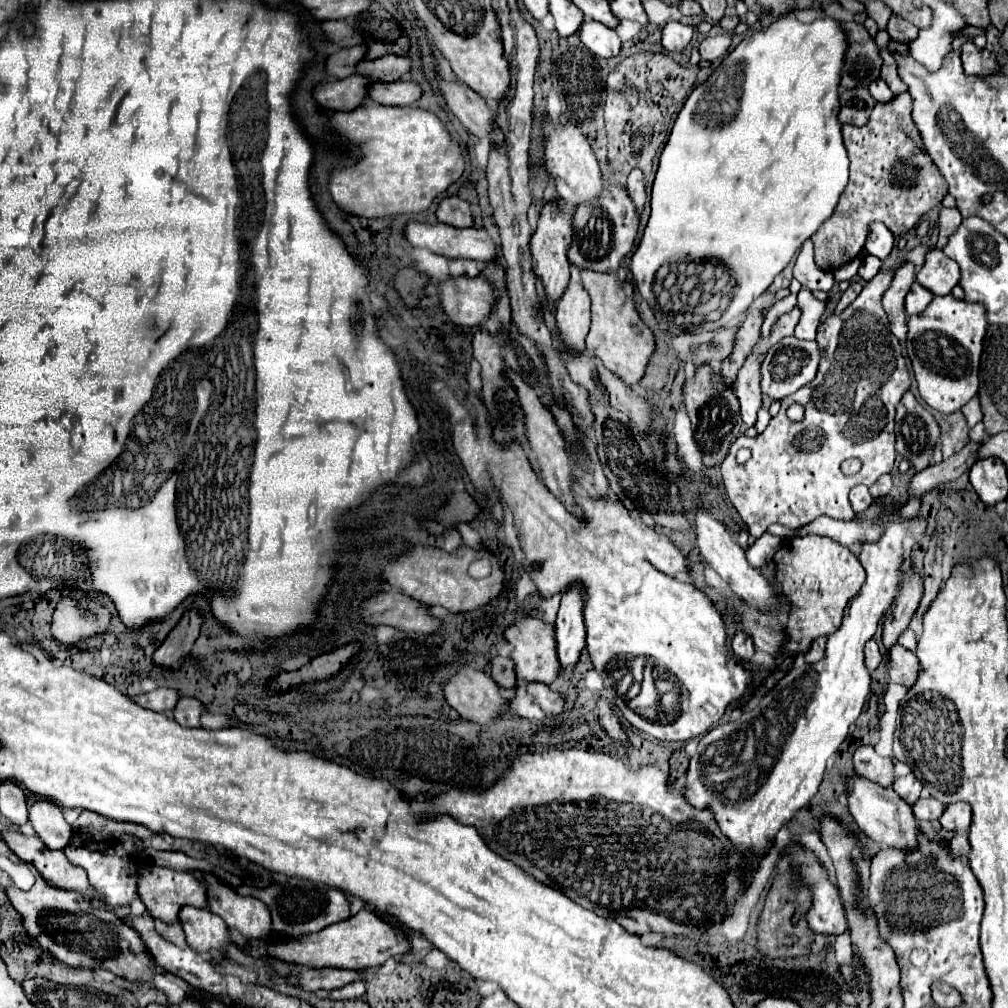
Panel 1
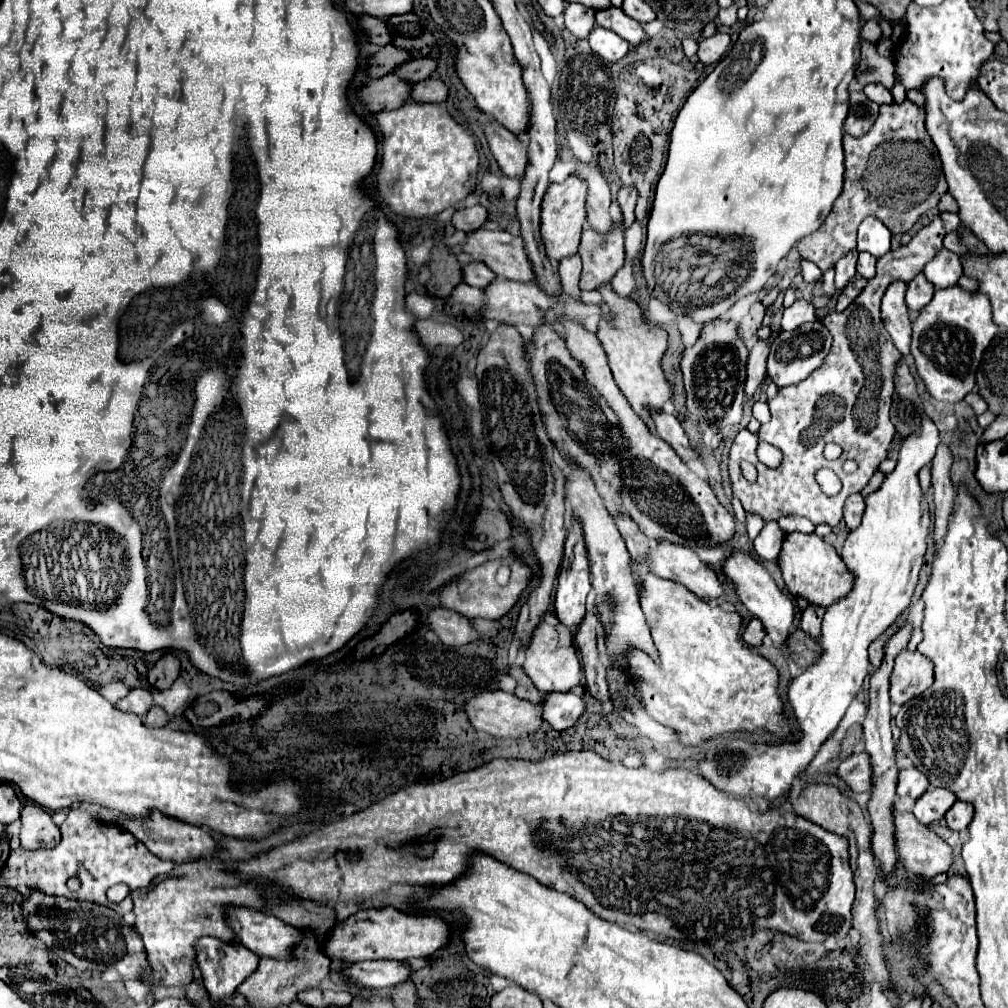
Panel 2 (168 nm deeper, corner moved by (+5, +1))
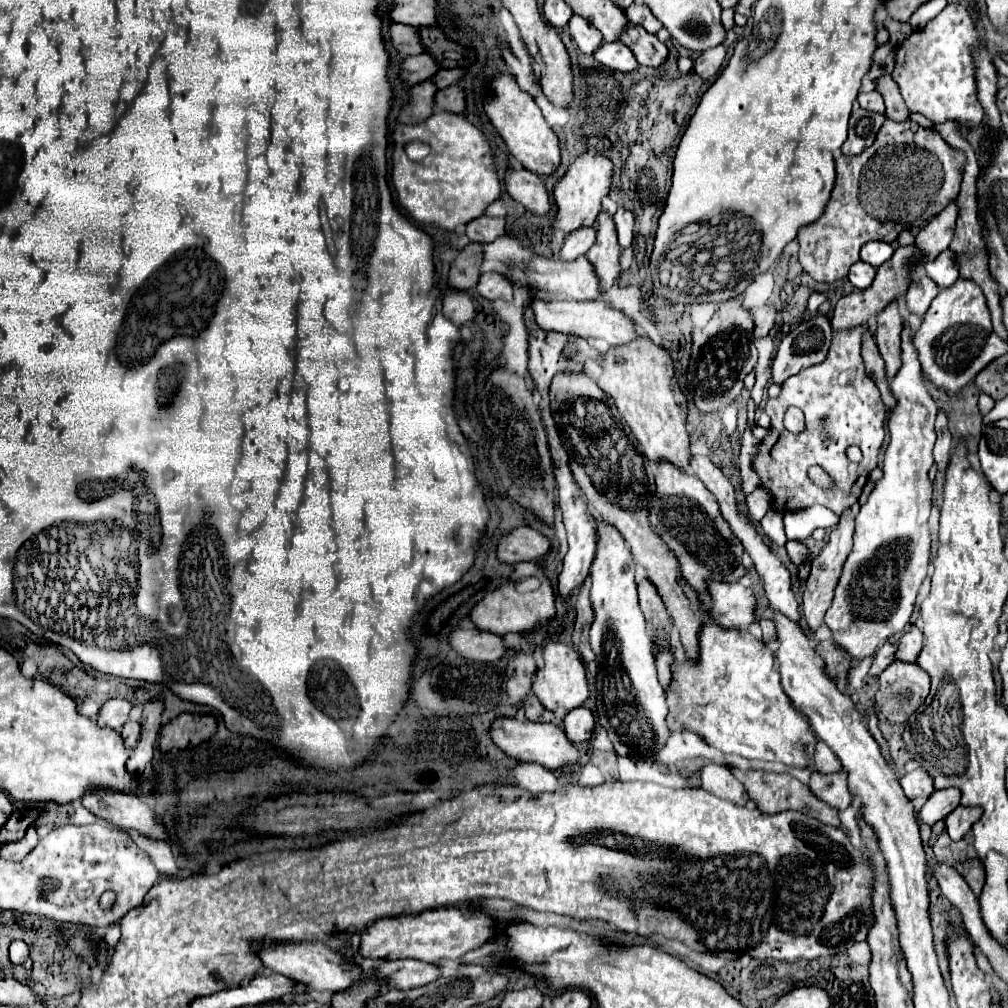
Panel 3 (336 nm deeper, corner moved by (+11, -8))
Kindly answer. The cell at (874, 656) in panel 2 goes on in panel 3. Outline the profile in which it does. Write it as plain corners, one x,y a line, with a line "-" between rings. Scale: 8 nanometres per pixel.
884,642
874,654
870,676
880,676
888,668
888,664
894,662
894,652
896,652
896,646
892,642

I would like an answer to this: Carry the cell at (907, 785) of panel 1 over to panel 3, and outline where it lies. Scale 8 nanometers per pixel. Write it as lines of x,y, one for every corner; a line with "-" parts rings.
916,768
914,772
904,774
904,776
900,778
900,786
902,786
902,790
904,790
904,794
906,794
906,798
908,798
910,802
916,802
916,800
920,800
920,798
922,798
922,802
924,802
924,800
934,792
934,788
932,788
932,778
930,778
928,772
922,770
922,768

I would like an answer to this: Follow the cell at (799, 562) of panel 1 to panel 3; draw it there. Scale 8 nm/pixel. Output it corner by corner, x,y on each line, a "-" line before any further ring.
788,540
786,550
788,550
788,556
790,556
790,562
796,568
800,568
804,562
808,562
812,558
812,552
808,550
808,546
804,546
802,542
797,540

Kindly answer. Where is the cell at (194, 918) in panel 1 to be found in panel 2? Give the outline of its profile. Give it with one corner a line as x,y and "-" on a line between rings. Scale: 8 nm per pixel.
204,937
202,941
198,941
198,967
202,971
202,979
204,979
210,1003
228,1005
230,997
234,995
238,985
254,973
254,969
258,967
258,961
260,961
260,957
240,943
226,945
222,941
216,941
214,937

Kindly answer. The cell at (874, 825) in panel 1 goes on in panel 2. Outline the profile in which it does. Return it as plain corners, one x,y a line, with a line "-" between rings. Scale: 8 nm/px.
894,809
894,827
896,827
896,839
898,839
898,855
904,861
904,867
918,879
932,879
934,875
948,873
952,865
952,847
942,841
930,827
916,821
912,813
900,813

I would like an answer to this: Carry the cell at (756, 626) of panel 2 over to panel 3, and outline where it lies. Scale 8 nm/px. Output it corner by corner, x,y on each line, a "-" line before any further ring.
760,620
762,626
762,642
770,644
772,640
776,640
776,630
774,630
774,622
772,620

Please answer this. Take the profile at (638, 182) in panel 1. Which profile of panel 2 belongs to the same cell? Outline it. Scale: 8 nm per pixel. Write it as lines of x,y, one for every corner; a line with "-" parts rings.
622,187
618,191
618,203
620,203
620,209
622,209
622,215
624,215
624,227
628,229
632,223
634,223
634,207
636,207
636,189
628,189
628,187

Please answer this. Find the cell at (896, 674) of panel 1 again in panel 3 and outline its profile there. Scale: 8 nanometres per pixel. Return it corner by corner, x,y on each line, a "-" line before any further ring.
896,660
880,674
876,704
884,718
902,724
924,704
928,692
928,672
922,670
918,664

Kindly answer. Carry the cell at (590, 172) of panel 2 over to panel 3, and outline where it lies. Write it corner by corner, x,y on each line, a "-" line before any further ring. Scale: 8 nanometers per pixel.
600,210
596,222
596,242
586,252
586,258
594,264
596,274
600,278
600,290
608,290
614,278
620,274
620,244
616,240
616,228
612,216
606,210

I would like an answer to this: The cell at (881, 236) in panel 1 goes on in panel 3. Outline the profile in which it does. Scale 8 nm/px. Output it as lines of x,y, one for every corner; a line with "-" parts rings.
866,242
860,248
860,260
872,264
872,266
880,266
882,262
886,262
894,252
894,246
888,242

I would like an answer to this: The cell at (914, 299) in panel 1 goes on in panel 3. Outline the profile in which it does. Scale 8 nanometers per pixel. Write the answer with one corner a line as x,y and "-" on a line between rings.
928,276
912,280
912,286
908,286
908,292
906,292
906,308
912,314
922,316
938,292
940,288

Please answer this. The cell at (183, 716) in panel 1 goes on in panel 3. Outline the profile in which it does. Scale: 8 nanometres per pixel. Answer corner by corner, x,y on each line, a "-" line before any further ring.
126,722
124,728
122,728
122,738
124,738
124,744
128,748
134,748
140,740
140,732
142,732
142,726
138,722

